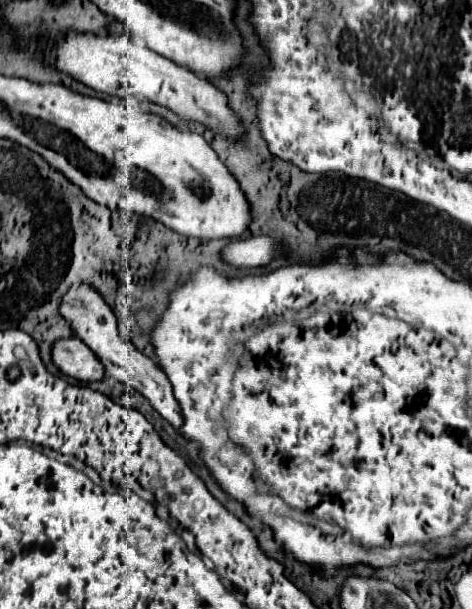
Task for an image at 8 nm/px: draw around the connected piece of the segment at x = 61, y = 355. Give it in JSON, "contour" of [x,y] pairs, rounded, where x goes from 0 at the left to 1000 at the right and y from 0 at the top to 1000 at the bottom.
{"contour":[[[167,553],[117,563],[112,593],[133,612],[167,626],[214,626],[227,619],[227,606],[214,589]]]}

